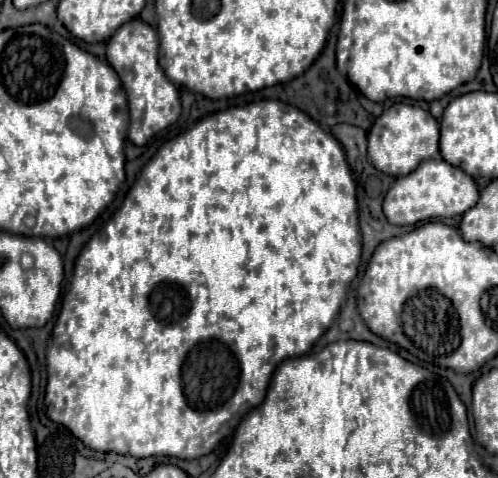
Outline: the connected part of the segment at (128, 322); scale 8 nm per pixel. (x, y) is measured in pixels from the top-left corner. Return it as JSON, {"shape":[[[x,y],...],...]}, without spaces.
{"shape":[[[263,99],[263,101],[257,101],[257,103],[249,103],[249,105],[243,105],[243,107],[217,111],[217,113],[211,113],[211,115],[203,117],[189,131],[185,131],[183,135],[171,139],[169,143],[165,143],[159,149],[159,153],[143,167],[143,171],[139,173],[137,181],[129,189],[129,193],[125,197],[125,205],[121,205],[121,209],[113,215],[113,219],[108,221],[99,232],[95,233],[91,237],[91,241],[83,247],[83,251],[79,253],[79,267],[77,267],[77,261],[75,261],[75,275],[73,275],[69,291],[63,297],[63,307],[61,307],[57,325],[55,325],[55,329],[52,331],[47,346],[46,364],[47,377],[49,377],[45,391],[47,417],[51,421],[59,423],[59,425],[65,425],[85,447],[95,449],[95,451],[105,451],[105,453],[113,451],[113,453],[131,455],[131,457],[137,457],[137,459],[153,457],[153,455],[165,455],[165,457],[177,457],[177,459],[199,459],[205,453],[203,447],[207,445],[207,439],[217,439],[215,435],[225,433],[235,423],[235,419],[241,413],[241,405],[243,405],[243,415],[245,415],[245,413],[249,413],[253,407],[257,407],[265,399],[265,391],[267,391],[269,379],[271,379],[277,363],[287,359],[287,357],[297,357],[297,355],[307,353],[313,347],[313,343],[329,329],[329,325],[339,315],[339,309],[341,309],[341,305],[347,299],[347,287],[349,287],[349,283],[357,275],[359,257],[361,257],[361,233],[359,233],[359,219],[357,219],[355,181],[353,181],[351,171],[347,167],[343,149],[341,149],[339,141],[331,133],[325,133],[309,115],[305,115],[297,107],[281,103],[277,99]]]}

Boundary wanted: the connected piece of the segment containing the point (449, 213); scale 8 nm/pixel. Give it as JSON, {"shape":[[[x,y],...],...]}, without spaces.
{"shape":[[[429,159],[423,161],[413,173],[399,177],[383,199],[383,213],[393,225],[415,225],[419,221],[435,217],[457,217],[473,207],[479,199],[475,181],[465,175],[465,171],[441,161]]]}

